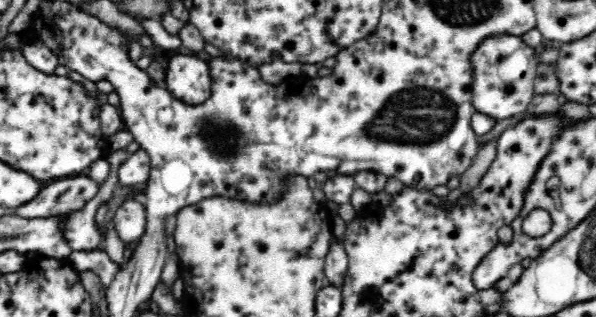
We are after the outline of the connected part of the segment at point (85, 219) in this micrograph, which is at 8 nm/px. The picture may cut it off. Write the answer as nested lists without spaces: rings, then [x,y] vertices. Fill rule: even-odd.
[[[124,149],[110,153],[107,157],[111,165],[111,174],[99,188],[96,196],[89,200],[84,208],[68,213],[68,218],[62,220],[64,237],[68,239],[70,248],[74,251],[92,251],[102,249],[102,230],[96,222],[96,210],[103,200],[108,200],[118,177],[120,164],[128,158]]]

